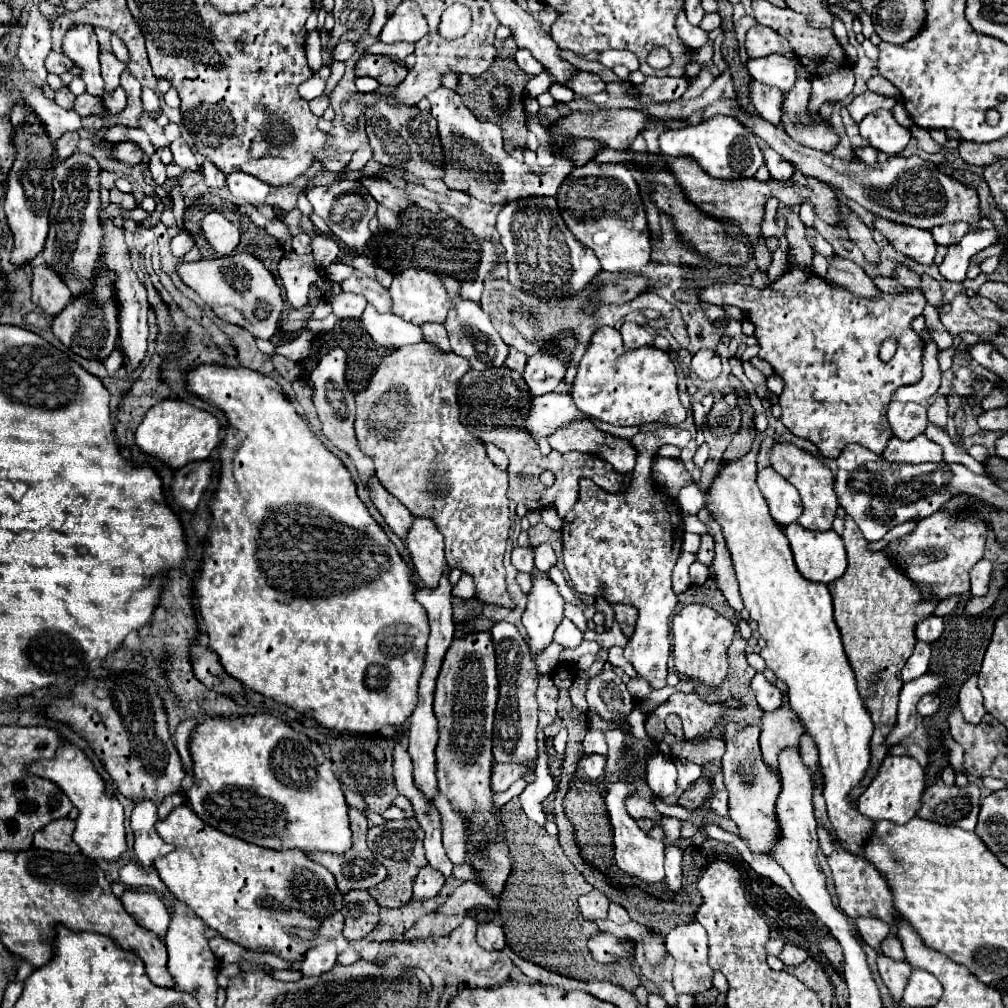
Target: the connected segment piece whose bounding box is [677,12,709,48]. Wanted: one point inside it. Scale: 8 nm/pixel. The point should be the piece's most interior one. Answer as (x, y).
(689, 34)

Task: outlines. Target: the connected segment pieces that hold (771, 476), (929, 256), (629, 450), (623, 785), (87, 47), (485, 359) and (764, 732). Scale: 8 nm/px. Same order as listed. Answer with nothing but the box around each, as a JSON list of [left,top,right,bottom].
[[757,468,803,528],[873,216,937,266],[549,420,635,474],[607,782,665,882],[61,22,105,96],[441,276,509,370],[761,704,803,770]]

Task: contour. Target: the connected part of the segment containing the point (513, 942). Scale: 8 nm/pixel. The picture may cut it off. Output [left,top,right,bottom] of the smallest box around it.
[499,802,641,992]

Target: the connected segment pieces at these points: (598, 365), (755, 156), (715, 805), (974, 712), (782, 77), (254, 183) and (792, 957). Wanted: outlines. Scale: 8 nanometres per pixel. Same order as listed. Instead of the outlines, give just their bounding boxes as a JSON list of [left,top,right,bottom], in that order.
[[571,326,687,426],[659,116,763,180],[711,792,727,816],[959,676,987,724],[747,54,797,92],[227,172,271,206],[779,944,809,966]]

